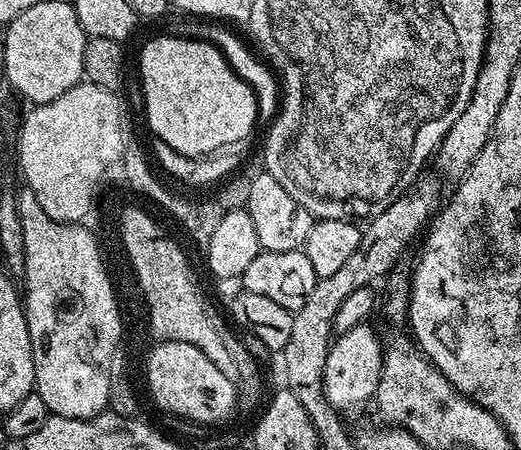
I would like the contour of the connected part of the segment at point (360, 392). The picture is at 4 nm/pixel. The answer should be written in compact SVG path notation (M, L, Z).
M366 322L351 326L351 330L340 333L329 345L322 386L327 402L341 414L347 414L368 400L370 403L376 397L379 378L383 374L385 349L383 340L377 337L377 332L371 325L372 323Z

